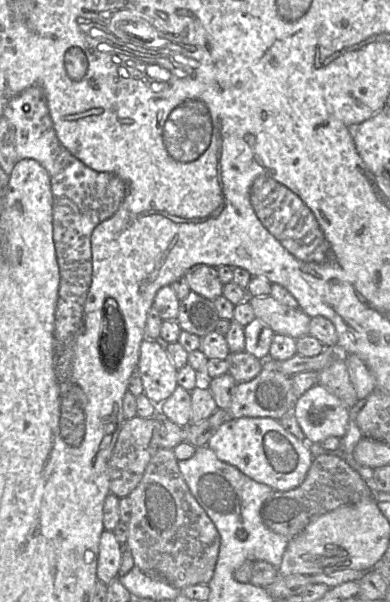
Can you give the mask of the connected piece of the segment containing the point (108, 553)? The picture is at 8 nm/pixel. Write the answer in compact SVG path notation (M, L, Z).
M104 530L99 543L97 582L102 582L108 586L114 579L118 578L120 565L121 544L117 542L113 532Z

